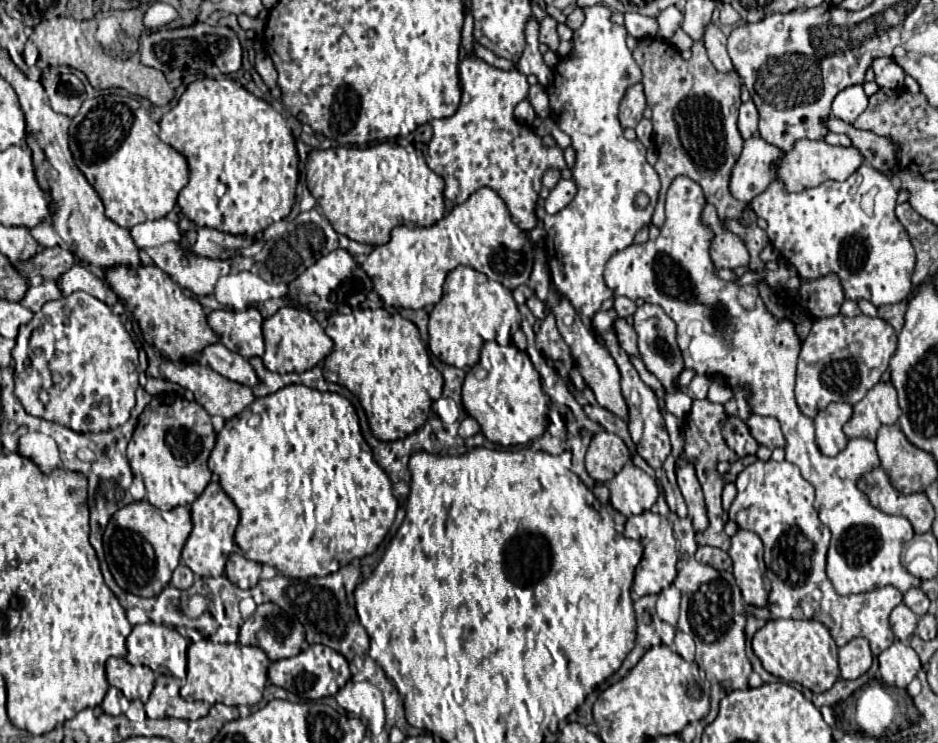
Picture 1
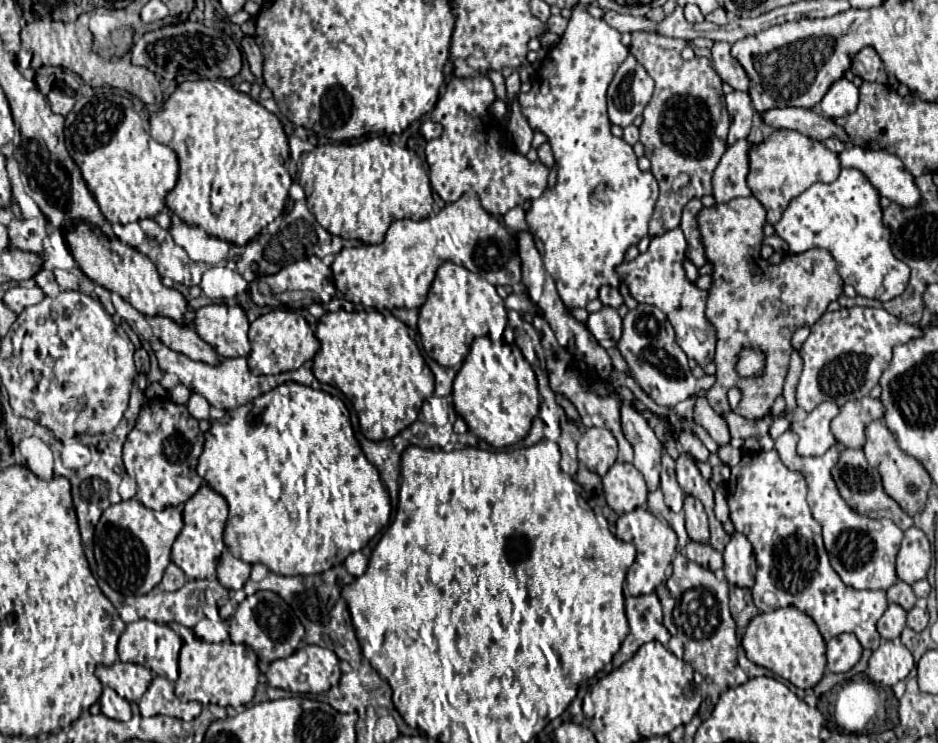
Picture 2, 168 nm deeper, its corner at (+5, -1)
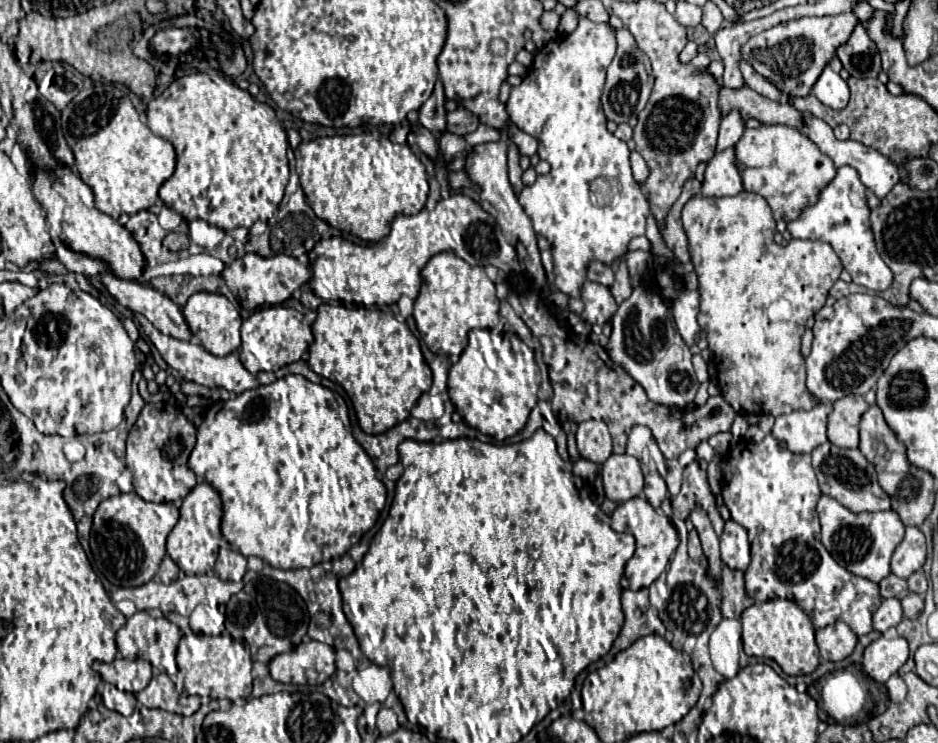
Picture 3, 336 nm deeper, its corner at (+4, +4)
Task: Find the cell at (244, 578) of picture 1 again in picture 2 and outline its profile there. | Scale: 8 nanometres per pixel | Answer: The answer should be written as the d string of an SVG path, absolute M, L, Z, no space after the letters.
M227 550L221 554L217 564L217 578L225 588L229 590L243 588L243 584L249 580L249 572L251 572L251 566L247 562L235 558Z

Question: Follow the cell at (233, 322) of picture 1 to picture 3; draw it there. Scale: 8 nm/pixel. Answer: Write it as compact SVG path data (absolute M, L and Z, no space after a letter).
M194 293L188 303L184 305L184 319L190 327L190 331L194 333L194 337L200 341L200 345L214 353L214 355L228 355L236 349L240 349L240 325L242 325L242 317L238 313L238 309L224 297L224 295L216 295L216 293Z

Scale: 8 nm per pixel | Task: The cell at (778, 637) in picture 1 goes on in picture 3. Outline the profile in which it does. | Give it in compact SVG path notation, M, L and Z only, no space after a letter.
M772 599L766 603L756 603L742 613L742 643L744 653L754 657L774 659L786 675L810 675L820 663L818 645L814 639L814 627L808 615L794 603L786 599Z

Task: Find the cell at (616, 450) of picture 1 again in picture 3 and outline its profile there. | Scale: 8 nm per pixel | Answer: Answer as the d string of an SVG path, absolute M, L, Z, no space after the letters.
M584 421L576 431L578 451L584 459L594 463L604 463L612 455L612 437L604 421Z

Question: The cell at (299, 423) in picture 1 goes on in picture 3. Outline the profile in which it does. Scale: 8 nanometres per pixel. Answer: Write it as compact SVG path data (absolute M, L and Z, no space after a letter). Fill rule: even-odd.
M286 375L270 385L262 385L262 387L256 387L252 391L244 391L236 399L224 401L218 409L208 409L202 425L198 427L198 441L196 441L196 447L189 457L188 466L198 477L204 477L204 481L208 481L220 493L222 503L224 503L222 535L232 545L232 549L236 549L244 557L256 555L276 569L312 567L320 561L332 561L334 557L344 555L352 545L356 545L360 541L360 537L366 531L370 531L376 525L378 515L386 505L386 487L378 479L376 467L374 467L374 463L370 463L370 457L366 455L366 451L362 451L362 447L352 437L348 407L344 403L344 399L340 395L336 395L334 391L308 381L302 375ZM330 401L336 401L338 407L330 409Z

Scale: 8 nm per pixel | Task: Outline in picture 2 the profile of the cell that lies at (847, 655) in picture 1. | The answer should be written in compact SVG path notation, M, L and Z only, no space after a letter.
M841 634L827 642L827 670L847 672L861 658L861 644L853 634Z

